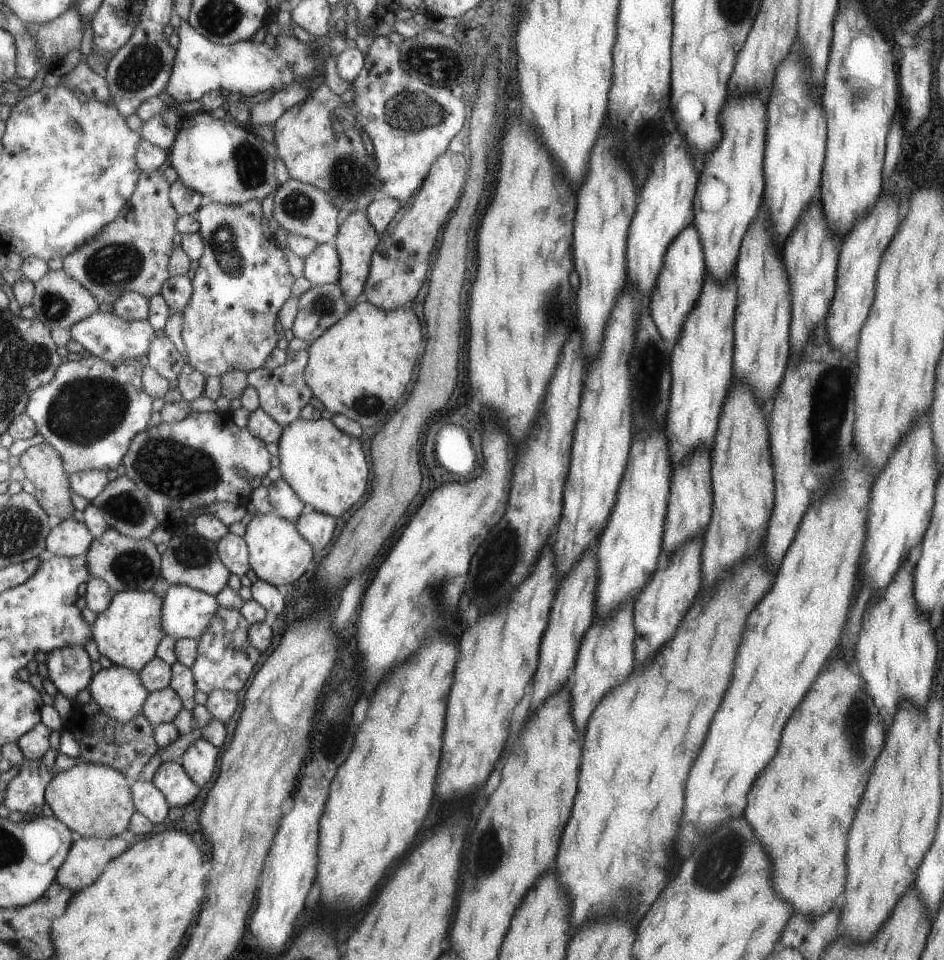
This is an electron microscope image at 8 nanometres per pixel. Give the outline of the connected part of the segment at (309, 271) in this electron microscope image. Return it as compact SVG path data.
M318 244L303 262L303 277L309 280L311 285L338 282L341 258L333 244Z

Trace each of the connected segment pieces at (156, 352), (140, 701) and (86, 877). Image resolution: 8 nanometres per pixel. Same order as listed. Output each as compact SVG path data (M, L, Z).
M154 336L150 344L150 352L147 356L148 364L160 376L168 382L178 380L180 372L185 368L188 361L185 361L179 348L171 342L169 336Z
M115 664L95 674L89 690L99 708L122 723L142 712L151 693L137 671Z
M77 836L67 860L59 869L57 881L77 893L97 882L107 865L131 848L123 838L100 839Z

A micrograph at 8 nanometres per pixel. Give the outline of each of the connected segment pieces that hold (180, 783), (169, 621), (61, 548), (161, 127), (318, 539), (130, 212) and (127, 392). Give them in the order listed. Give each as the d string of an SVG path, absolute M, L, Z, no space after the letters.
M162 761L153 776L153 782L169 801L170 806L187 806L191 804L201 788L191 778L186 768L173 761Z
M170 585L164 597L162 610L163 628L176 641L186 638L199 640L206 628L213 622L220 606L215 595L187 585Z
M72 516L69 519L55 520L47 536L47 553L73 558L88 553L95 539L85 521L76 520Z
M161 113L156 114L147 122L143 122L139 130L142 138L171 151L178 137L178 128L175 125L177 124L176 117L179 115L181 114L175 116L174 114Z
M317 511L302 514L294 525L298 529L298 533L311 546L314 546L315 552L321 552L325 548L325 544L331 540L333 530L335 530L335 517L323 514Z
M144 170L130 201L123 207L121 214L107 225L101 233L86 245L78 248L63 259L63 268L73 278L79 279L98 298L99 302L114 303L122 294L135 291L146 297L154 297L162 294L163 285L172 275L170 273L170 258L176 247L175 236L177 236L178 210L170 197L169 180L156 170Z
M95 355L82 358L78 361L66 361L59 365L58 372L55 378L48 384L40 386L37 390L31 393L30 401L28 402L26 412L37 424L38 433L42 436L43 442L51 443L61 455L66 471L70 474L79 471L90 471L93 469L116 469L119 464L123 464L123 459L126 457L127 451L130 449L130 444L133 442L135 436L141 433L149 426L151 414L153 414L153 397L149 396L143 388L143 364L137 359L127 361L109 362L104 358Z

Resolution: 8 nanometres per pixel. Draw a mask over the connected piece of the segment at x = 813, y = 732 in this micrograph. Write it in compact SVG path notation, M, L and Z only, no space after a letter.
M843 660L827 662L823 674L819 674L819 682L811 686L811 694L803 698L803 706L799 706L795 718L787 722L783 742L779 742L779 754L771 758L771 766L759 774L759 782L755 782L751 794L747 794L745 818L751 822L755 834L759 834L759 842L763 842L763 850L767 850L767 856L771 858L775 870L771 880L774 892L795 906L794 913L807 918L815 919L825 914L843 890L847 830L863 794L875 754L879 754L883 746L885 724L873 699L865 692L865 684L860 674L851 672L846 664L843 668Z

